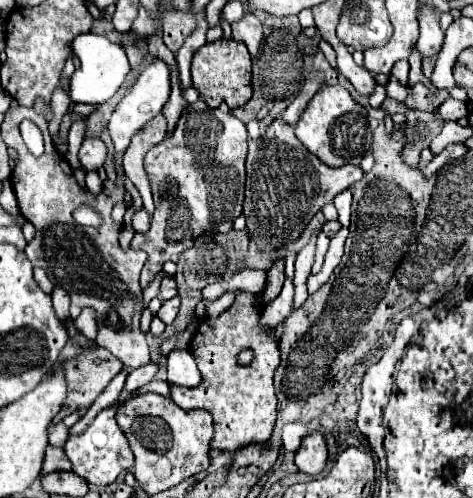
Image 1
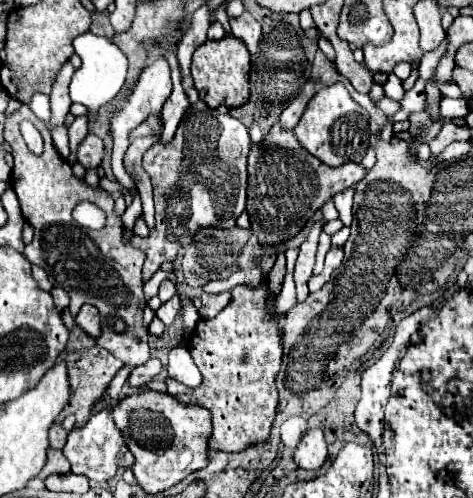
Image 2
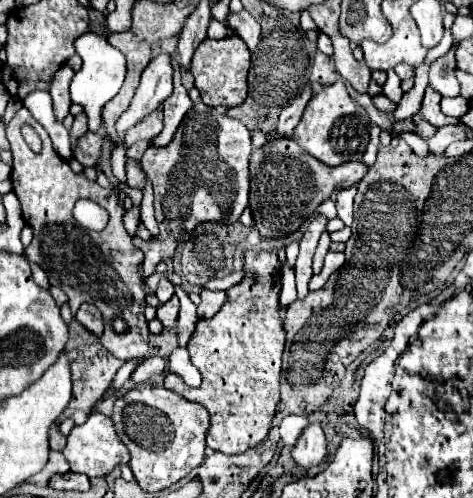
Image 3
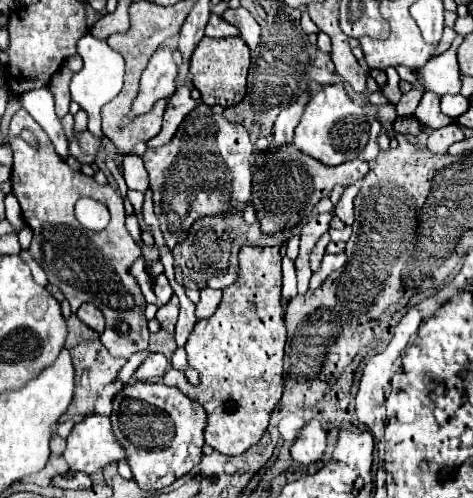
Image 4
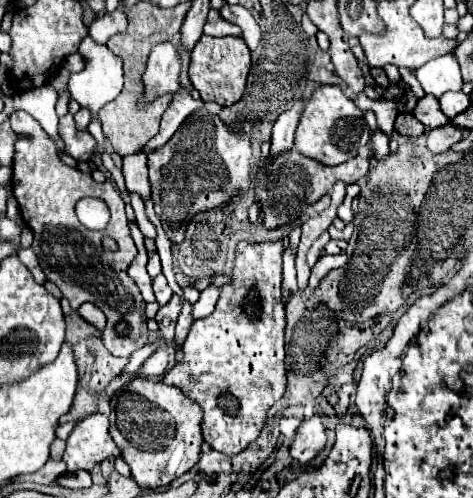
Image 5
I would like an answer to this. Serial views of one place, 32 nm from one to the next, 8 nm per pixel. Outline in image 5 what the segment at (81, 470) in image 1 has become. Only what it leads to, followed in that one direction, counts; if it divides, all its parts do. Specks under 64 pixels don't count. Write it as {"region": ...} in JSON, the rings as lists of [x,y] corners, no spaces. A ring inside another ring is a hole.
{"region":[[[96,412],[74,426],[62,460],[66,462],[68,472],[76,472],[92,470],[108,456],[120,456],[120,450],[108,432],[108,416]]]}

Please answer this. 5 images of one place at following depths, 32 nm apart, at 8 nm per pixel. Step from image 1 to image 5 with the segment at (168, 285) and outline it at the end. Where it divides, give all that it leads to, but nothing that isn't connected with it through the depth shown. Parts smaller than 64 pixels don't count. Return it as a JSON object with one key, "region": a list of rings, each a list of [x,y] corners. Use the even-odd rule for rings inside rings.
{"region":[[[158,274],[158,276],[156,276],[154,280],[152,280],[152,286],[154,286],[154,294],[156,294],[156,302],[158,302],[160,306],[168,304],[168,300],[172,298],[172,290],[170,290],[170,286],[168,286],[168,282],[166,282],[164,274]]]}

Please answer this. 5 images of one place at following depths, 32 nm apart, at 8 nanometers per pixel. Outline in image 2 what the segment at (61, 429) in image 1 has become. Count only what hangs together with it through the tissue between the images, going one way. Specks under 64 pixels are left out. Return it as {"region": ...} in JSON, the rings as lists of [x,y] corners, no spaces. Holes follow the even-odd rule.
{"region":[[[54,424],[50,428],[50,446],[56,448],[56,450],[62,450],[66,444],[66,436],[68,434],[62,430],[62,426],[60,424]]]}

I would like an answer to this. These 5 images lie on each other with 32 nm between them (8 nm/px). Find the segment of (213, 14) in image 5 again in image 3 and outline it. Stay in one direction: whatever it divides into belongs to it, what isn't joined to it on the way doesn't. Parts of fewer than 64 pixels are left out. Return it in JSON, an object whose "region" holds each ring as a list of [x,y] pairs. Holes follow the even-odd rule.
{"region":[[[214,17],[211,18],[207,29],[208,38],[222,39],[232,35],[235,35],[235,32],[228,25],[219,22]]]}

